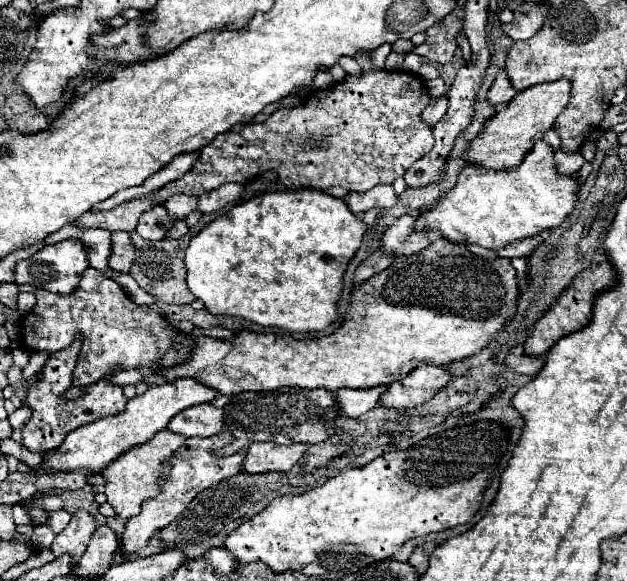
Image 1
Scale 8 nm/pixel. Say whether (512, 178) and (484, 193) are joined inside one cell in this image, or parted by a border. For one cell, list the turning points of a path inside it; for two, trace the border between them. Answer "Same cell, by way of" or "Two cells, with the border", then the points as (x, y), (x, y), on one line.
Same cell, by way of (485, 195)

